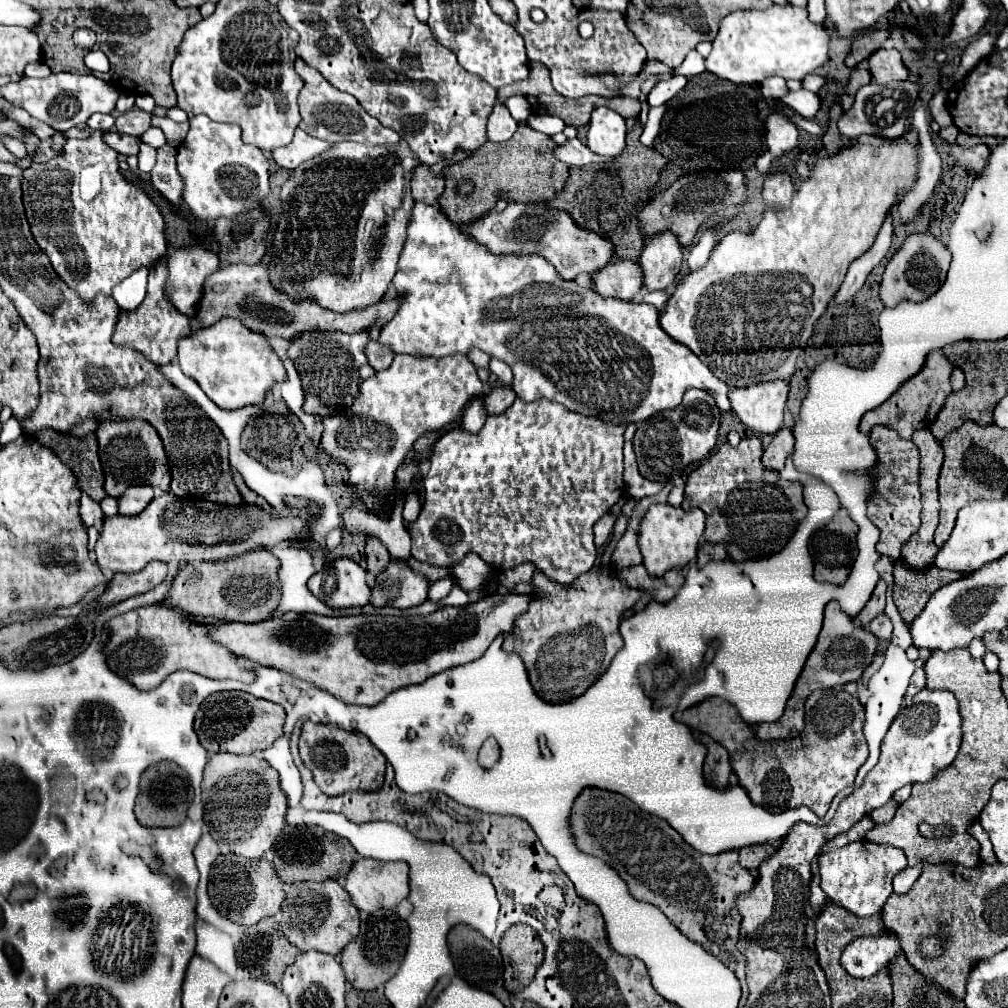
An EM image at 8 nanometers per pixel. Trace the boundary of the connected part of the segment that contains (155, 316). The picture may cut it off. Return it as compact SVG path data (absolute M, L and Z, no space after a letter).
M155 263L149 273L149 285L147 285L147 295L145 295L143 303L135 311L121 311L115 333L113 333L115 345L131 347L131 349L143 353L149 361L153 361L159 367L167 365L175 359L177 341L191 333L189 317L185 317L183 313L173 309L173 305L169 305L163 285L165 285L165 269L161 269L161 265Z

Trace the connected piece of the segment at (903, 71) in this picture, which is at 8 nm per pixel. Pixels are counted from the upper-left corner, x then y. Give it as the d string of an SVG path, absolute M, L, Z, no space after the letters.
M879 49L867 59L869 71L877 85L889 85L893 81L905 81L909 69L905 67L901 53L897 49Z

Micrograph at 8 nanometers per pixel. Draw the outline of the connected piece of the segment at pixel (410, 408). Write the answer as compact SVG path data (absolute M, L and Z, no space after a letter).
M457 353L457 355L449 355L449 357L439 357L439 359L437 359L437 357L419 357L419 355L395 355L395 359L393 359L393 363L391 363L389 369L379 371L379 373L377 373L375 377L371 377L371 379L363 379L361 385L359 385L359 393L357 397L353 399L353 403L350 407L352 413L347 415L347 457L343 457L343 461L345 461L347 469L349 469L349 483L347 483L347 487L351 489L353 497L359 499L357 495L361 495L363 491L371 491L371 493L377 493L377 491L395 491L395 471L397 471L399 465L403 465L405 457L411 453L411 447L413 447L415 439L417 439L421 433L425 433L425 431L433 431L433 429L439 429L439 427L443 427L443 425L455 421L455 419L461 415L463 405L465 405L473 395L479 395L481 389L483 389L483 383L481 383L481 379L479 379L479 375L477 375L477 367L469 361L469 357L459 355L459 353Z

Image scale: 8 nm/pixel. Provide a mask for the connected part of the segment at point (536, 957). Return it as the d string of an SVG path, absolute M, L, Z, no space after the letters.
M513 925L503 933L499 949L505 965L505 989L509 993L519 993L525 985L529 985L543 963L545 947L533 927Z

